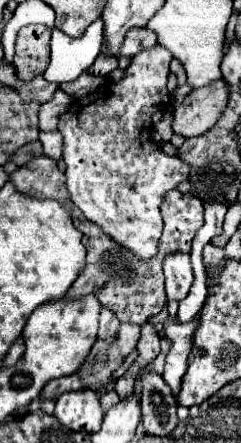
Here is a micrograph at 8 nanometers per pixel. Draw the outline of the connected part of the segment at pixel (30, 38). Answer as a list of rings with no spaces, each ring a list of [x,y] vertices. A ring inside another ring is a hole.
[[[28,26],[18,32],[16,38],[16,78],[30,82],[34,76],[42,74],[50,60],[50,28]]]

